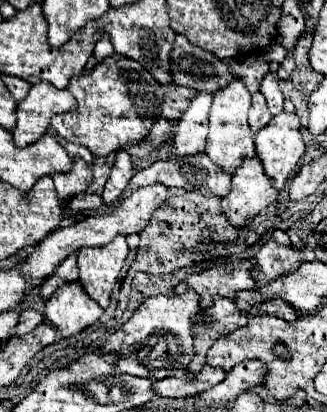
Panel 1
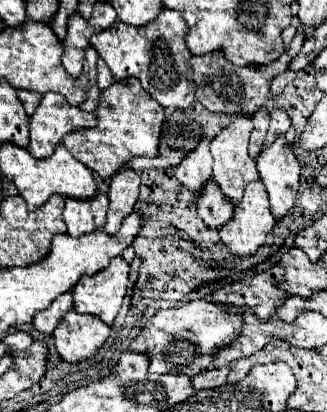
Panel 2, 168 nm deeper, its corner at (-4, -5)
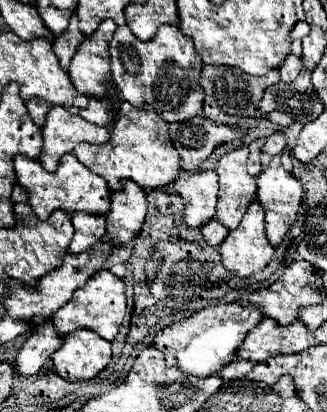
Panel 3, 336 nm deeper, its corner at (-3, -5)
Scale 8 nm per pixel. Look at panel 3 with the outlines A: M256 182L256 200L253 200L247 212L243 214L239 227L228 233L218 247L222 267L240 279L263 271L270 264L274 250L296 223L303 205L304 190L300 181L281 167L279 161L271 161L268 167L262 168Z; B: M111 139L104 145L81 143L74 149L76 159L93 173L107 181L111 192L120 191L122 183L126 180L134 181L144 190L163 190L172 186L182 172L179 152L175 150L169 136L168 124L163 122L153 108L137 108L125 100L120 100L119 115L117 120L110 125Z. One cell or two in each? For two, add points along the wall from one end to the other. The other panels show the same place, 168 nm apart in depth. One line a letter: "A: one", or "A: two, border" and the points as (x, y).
A: two, border (256, 200), (262, 207), (264, 214), (264, 235), (270, 246), (274, 249)
B: one

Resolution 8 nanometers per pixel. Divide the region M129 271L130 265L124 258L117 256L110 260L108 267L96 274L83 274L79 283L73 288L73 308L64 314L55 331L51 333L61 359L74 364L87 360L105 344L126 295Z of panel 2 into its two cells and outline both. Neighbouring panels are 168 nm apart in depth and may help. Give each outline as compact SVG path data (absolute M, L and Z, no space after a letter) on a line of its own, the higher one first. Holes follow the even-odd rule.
M117 256L96 274L83 274L73 288L73 308L112 326L126 295L130 265Z
M71 308L58 322L51 336L59 357L75 364L93 357L110 333L111 326L107 323Z

